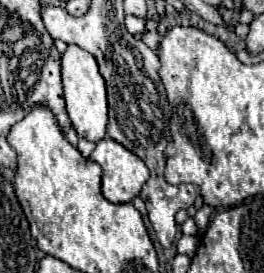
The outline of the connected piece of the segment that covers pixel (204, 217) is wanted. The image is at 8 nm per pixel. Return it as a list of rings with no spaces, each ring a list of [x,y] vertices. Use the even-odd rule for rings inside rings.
[[[202,206],[196,216],[194,216],[194,222],[198,226],[198,236],[202,236],[206,232],[206,226],[210,222],[210,216],[212,216],[212,206]]]

